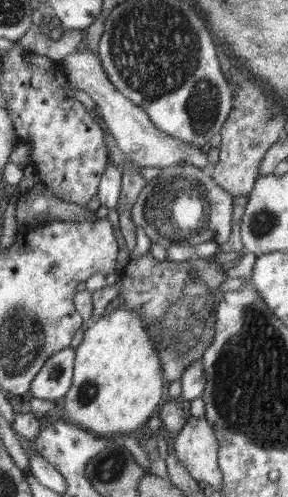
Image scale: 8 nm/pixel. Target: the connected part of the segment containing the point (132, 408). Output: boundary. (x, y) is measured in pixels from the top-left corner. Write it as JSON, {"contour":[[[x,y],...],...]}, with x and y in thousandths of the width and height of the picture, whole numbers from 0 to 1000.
{"contour":[[[427,616],[361,630],[337,646],[313,650],[313,658],[292,668],[281,692],[260,698],[260,730],[253,740],[253,765],[236,791],[208,809],[208,821],[222,821],[233,831],[229,847],[250,849],[264,857],[292,861],[302,869],[319,869],[340,877],[361,877],[365,871],[431,871],[431,873],[500,873],[507,853],[528,831],[549,815],[563,811],[563,791],[569,791],[569,767],[563,738],[556,738],[556,720],[521,682],[517,666],[507,662],[497,642],[465,626]]]}

